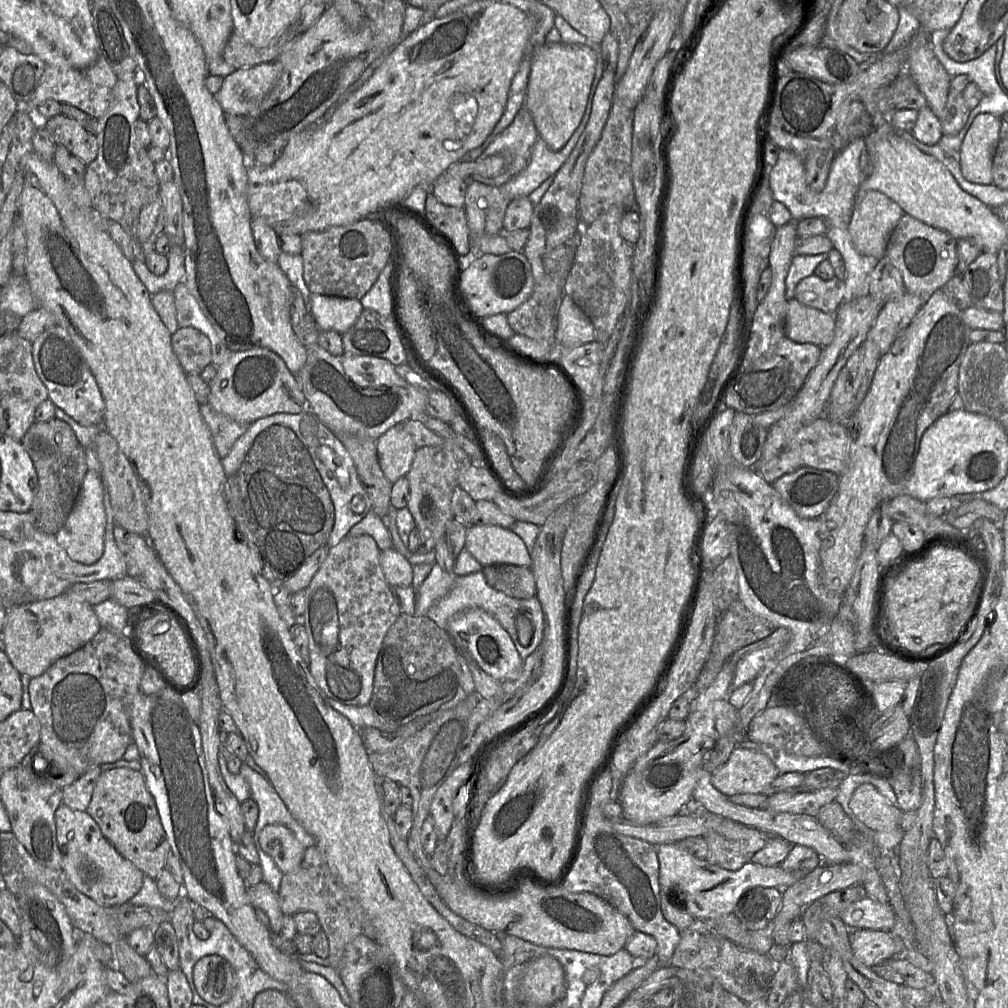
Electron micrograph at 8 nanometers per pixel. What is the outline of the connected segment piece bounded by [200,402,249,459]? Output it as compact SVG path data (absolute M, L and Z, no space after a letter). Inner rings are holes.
M209 402L200 405L200 412L211 433L215 450L222 459L227 456L249 425L236 422L217 412Z

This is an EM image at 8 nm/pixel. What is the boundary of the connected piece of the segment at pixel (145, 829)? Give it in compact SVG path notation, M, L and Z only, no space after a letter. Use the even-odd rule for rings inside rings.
M119 767L103 771L96 781L86 812L124 858L144 875L158 878L171 847L141 770Z

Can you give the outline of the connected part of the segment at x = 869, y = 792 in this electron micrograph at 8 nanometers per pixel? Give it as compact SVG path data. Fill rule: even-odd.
M871 784L860 785L848 805L855 817L874 831L889 831L900 827L902 811Z

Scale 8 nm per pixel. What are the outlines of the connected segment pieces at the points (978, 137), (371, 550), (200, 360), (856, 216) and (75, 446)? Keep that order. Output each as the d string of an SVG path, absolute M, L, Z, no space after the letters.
M989 113L976 116L961 144L962 175L971 183L992 184L993 156L999 141L1001 118Z
M369 535L345 536L330 549L309 586L304 615L298 619L305 626L310 651L310 673L323 694L345 705L370 704L375 668L383 640L401 614L397 598L391 591L380 563L380 549Z
M193 327L178 329L171 336L173 352L186 374L200 374L212 363L209 338Z
M859 190L854 197L849 233L854 248L865 256L877 260L885 256L888 239L904 215L903 209L885 194L876 190Z
M56 417L46 422L35 421L20 443L29 454L38 477L37 492L29 510L34 526L40 532L55 535L69 516L88 471L85 448L73 429Z

